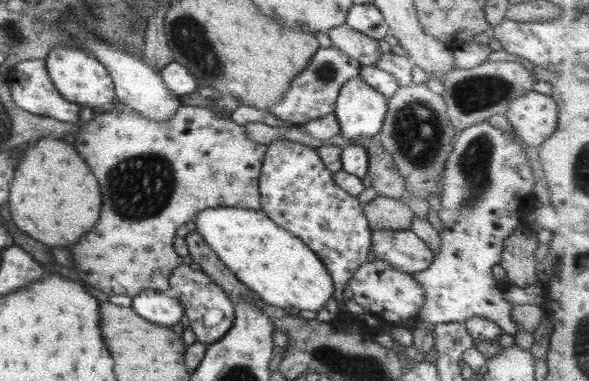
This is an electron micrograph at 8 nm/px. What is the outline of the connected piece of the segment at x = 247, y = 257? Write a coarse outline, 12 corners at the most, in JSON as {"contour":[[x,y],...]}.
{"contour":[[261,210],[197,212],[195,231],[275,308],[338,295],[300,239]]}

